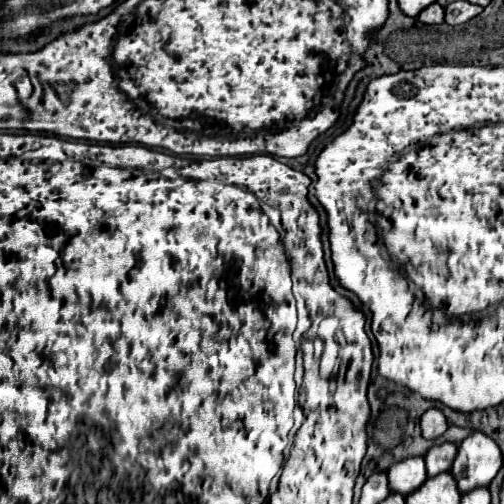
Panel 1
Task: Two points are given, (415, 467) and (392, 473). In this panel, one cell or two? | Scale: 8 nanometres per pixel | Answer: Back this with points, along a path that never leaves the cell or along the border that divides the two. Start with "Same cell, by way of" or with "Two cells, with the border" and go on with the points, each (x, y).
Same cell, by way of (404, 473)

